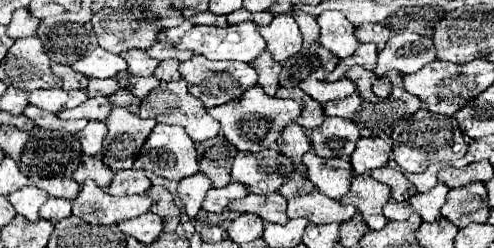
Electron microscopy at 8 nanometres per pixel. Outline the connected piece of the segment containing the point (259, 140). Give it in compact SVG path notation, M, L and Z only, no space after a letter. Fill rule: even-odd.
M253 86L247 92L243 92L239 98L227 104L215 106L207 112L221 124L221 134L227 138L229 144L233 144L241 152L259 152L259 150L275 146L283 126L287 126L287 122L295 122L301 114L301 108L295 100L271 98L263 94L259 86Z

